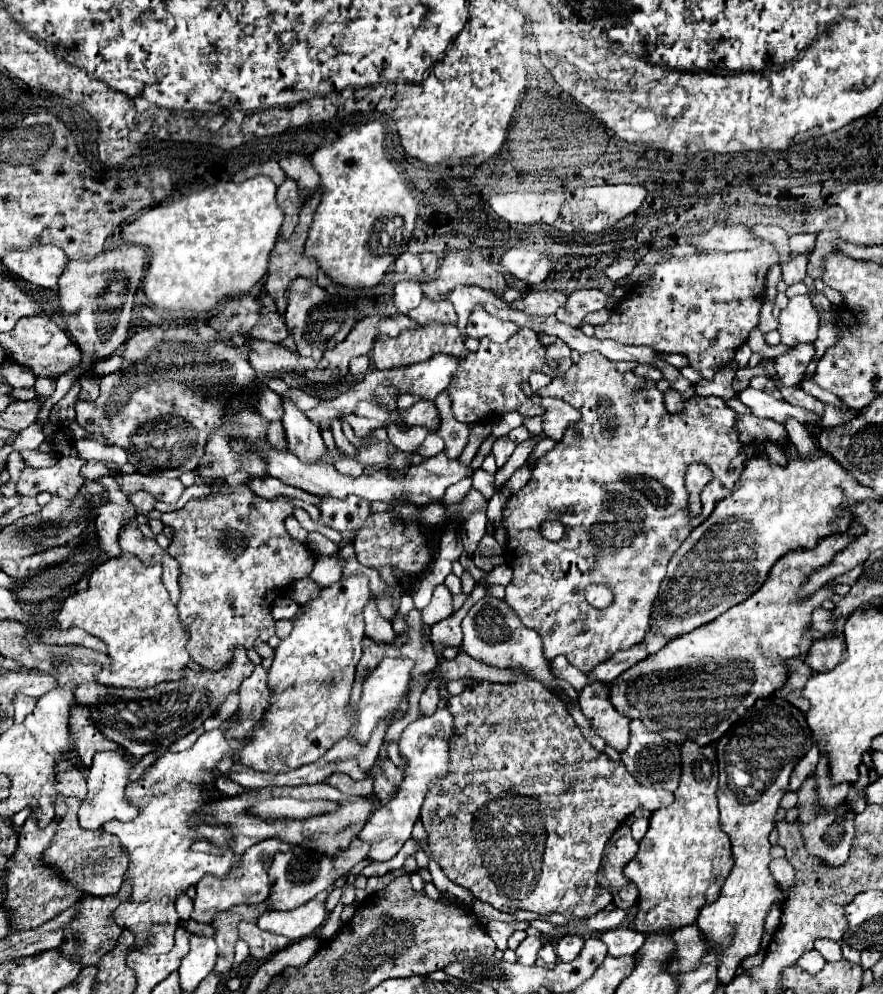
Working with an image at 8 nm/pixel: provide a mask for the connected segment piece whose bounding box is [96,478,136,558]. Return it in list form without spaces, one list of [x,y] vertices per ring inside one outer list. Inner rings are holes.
[[[98,478],[96,482],[104,488],[104,502],[102,506],[98,506],[96,518],[98,542],[106,556],[120,556],[122,550],[118,544],[118,532],[122,528],[122,522],[136,514],[136,506],[130,502],[130,494],[124,492],[114,478]]]

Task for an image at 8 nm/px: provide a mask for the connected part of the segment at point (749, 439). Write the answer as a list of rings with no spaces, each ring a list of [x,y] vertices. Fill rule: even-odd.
[[[754,414],[738,416],[734,430],[738,432],[738,438],[742,444],[762,444],[764,440],[774,440],[782,444],[788,438],[786,428],[782,424],[768,418],[758,418]]]

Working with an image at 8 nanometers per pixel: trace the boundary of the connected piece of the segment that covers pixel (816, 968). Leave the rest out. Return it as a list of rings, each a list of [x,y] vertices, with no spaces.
[[[810,950],[810,952],[804,952],[802,958],[798,960],[798,966],[802,966],[804,970],[808,970],[810,974],[818,974],[822,968],[824,968],[826,960],[820,956],[820,952],[816,950]]]

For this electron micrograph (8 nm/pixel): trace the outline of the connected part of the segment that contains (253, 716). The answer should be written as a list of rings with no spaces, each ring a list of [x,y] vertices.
[[[258,664],[254,672],[242,682],[238,692],[242,706],[242,722],[238,724],[238,730],[234,730],[234,734],[242,736],[254,728],[258,718],[262,718],[262,712],[268,708],[268,698],[272,696],[268,688],[268,674],[262,664]]]

